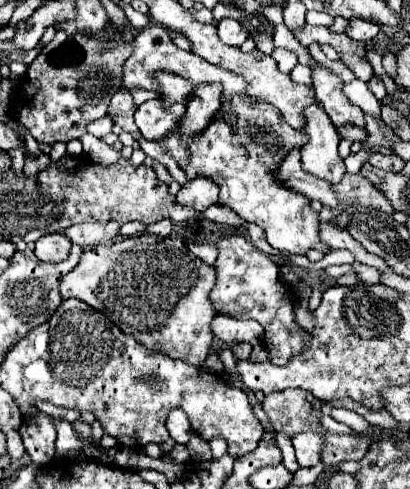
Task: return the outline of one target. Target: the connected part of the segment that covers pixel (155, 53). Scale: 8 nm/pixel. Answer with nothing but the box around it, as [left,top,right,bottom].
[122,26,252,126]

